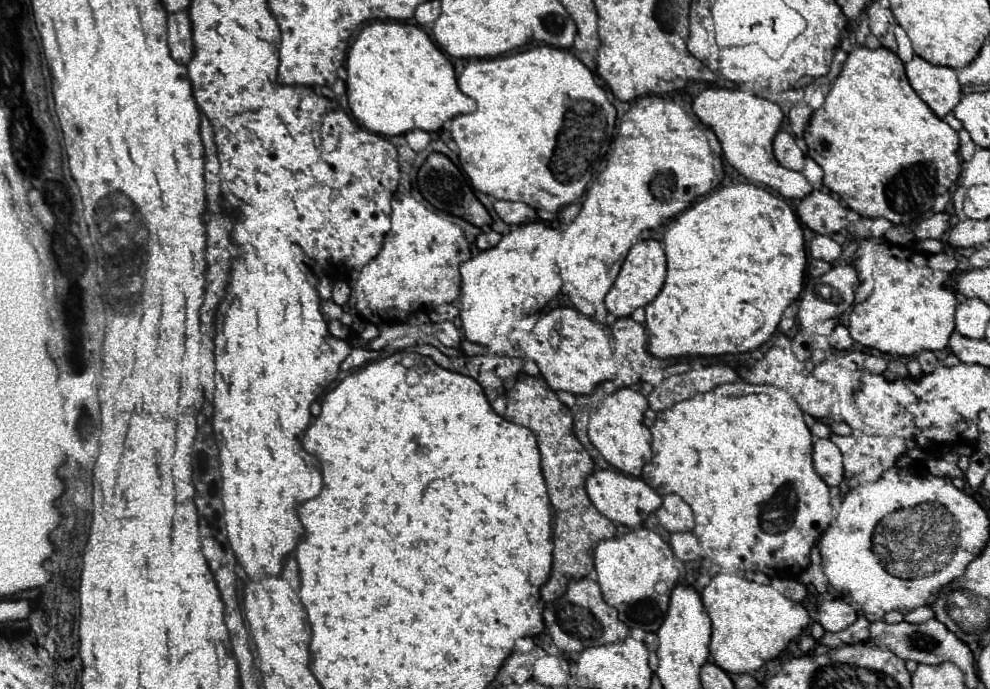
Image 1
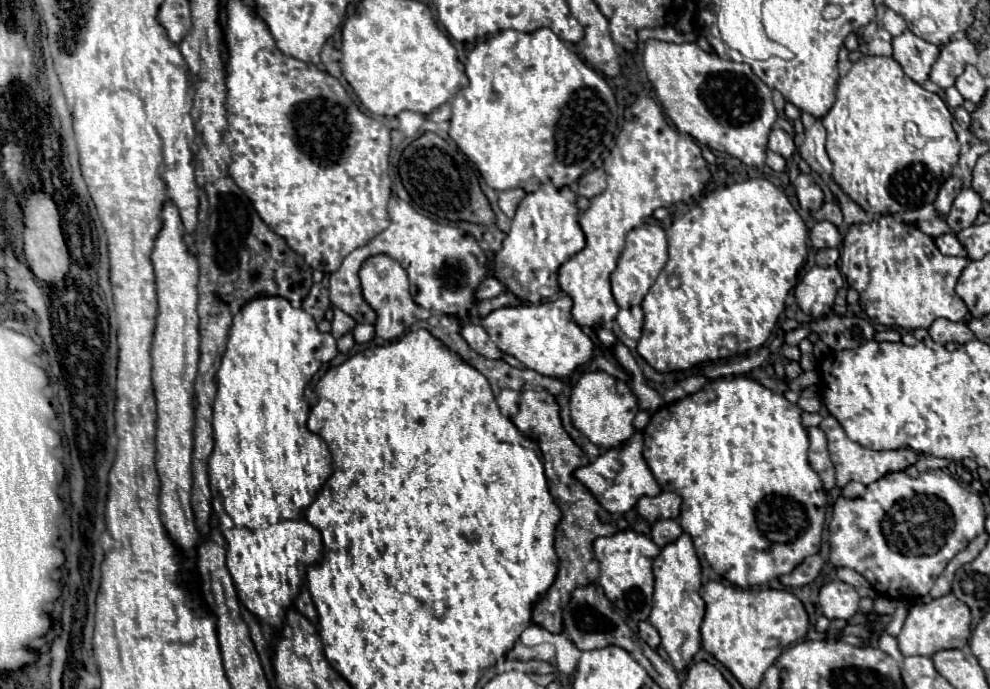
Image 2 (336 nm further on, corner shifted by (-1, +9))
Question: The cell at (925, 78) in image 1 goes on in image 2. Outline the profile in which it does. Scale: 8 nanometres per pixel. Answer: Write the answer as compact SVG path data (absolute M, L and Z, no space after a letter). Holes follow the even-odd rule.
M905 30L901 36L893 38L893 58L911 80L923 84L929 80L935 58L939 58L939 46L917 38L911 30Z

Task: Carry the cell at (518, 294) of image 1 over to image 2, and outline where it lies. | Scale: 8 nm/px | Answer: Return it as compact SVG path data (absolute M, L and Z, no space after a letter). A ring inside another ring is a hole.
M567 186L561 190L553 190L553 192L545 192L543 188L539 188L531 194L527 194L523 198L523 202L519 204L515 218L511 220L511 230L503 240L503 248L499 252L495 252L495 256L493 256L493 276L499 282L503 282L517 298L521 298L529 304L539 304L541 300L549 300L560 291L557 278L555 278L559 266L585 246L585 236L577 222L579 210L575 206L575 198L577 198L575 192L569 190Z

